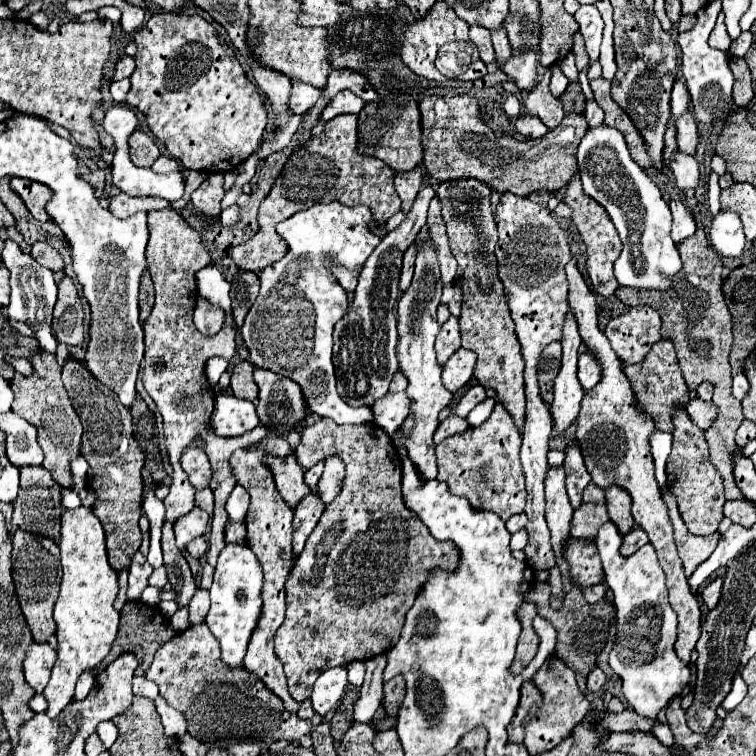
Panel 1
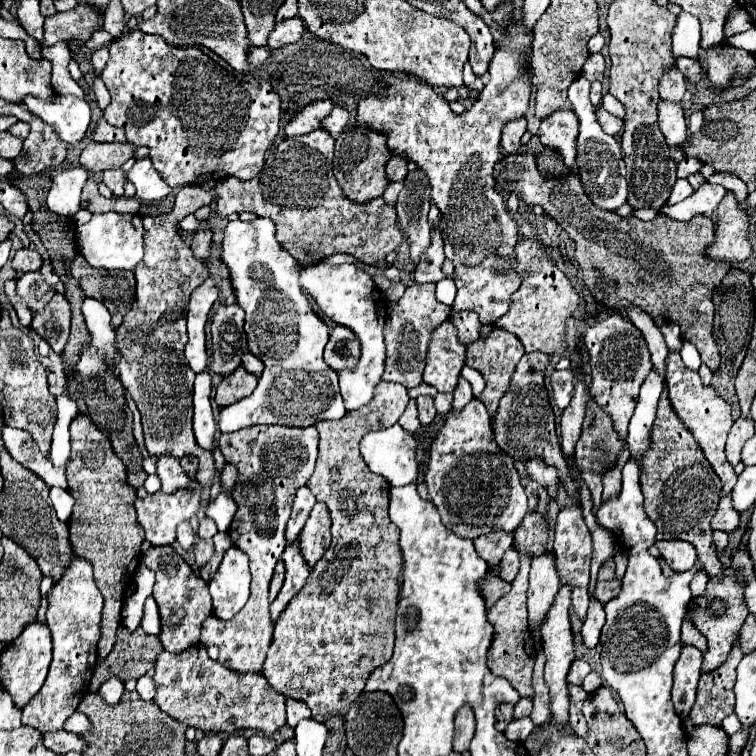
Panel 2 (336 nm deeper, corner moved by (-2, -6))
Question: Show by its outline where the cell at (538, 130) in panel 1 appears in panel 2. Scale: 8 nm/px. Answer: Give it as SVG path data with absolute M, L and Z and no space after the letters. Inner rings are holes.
M516 118L512 122L508 122L502 128L502 136L500 136L500 146L508 152L508 154L516 154L520 150L520 138L526 132L526 120L524 118Z

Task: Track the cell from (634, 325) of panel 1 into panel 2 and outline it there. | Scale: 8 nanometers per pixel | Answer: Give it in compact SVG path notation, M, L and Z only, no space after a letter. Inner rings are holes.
M618 314L606 316L602 322L598 322L594 326L588 326L584 330L582 338L584 338L584 346L590 354L590 362L588 362L590 364L590 376L592 376L590 396L612 418L614 430L618 432L618 438L624 444L618 460L614 462L614 466L610 470L606 470L606 474L602 478L602 482L604 482L602 500L608 500L608 498L618 494L622 466L630 458L630 450L628 450L628 442L626 442L628 422L630 422L632 412L636 408L636 400L638 400L642 380L646 378L646 372L650 372L652 362L650 362L650 352L646 348L646 342L642 340L642 334L624 316L618 316Z

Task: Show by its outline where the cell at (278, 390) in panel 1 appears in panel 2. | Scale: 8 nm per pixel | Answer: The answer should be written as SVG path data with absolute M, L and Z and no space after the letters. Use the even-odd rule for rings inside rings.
M246 352L246 354L242 356L242 366L244 366L248 372L256 374L256 376L260 376L260 374L262 374L262 368L264 368L262 360L256 358L252 352Z

